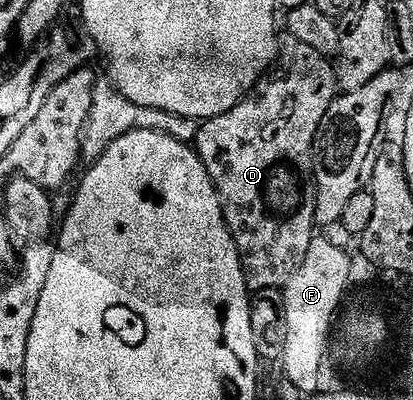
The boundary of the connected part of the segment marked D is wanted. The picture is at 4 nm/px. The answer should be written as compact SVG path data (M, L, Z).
M289 46L279 53L278 60L275 63L273 60L269 70L236 106L199 126L196 140L198 156L222 202L222 216L236 241L242 272L251 292L281 288L298 268L310 240L316 235L314 205L308 201L307 192L306 195L302 192L302 171L298 162L311 154L320 121L336 97L334 69L310 47Z

